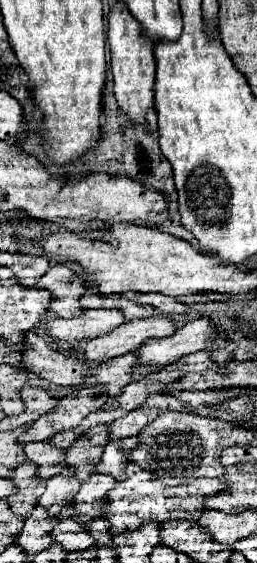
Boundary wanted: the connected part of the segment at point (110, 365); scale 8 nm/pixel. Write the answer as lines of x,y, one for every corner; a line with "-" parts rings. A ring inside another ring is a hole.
135,352
119,356
119,358
111,358
99,364
97,368
93,368
89,376
93,376
99,384
105,384
109,390
109,396
117,396
121,394
123,386
129,384
129,364
133,364
133,356

